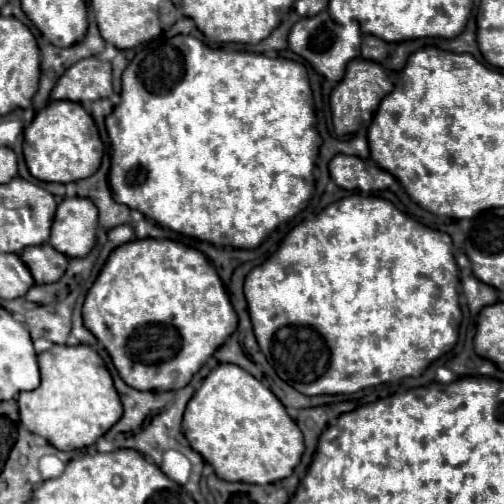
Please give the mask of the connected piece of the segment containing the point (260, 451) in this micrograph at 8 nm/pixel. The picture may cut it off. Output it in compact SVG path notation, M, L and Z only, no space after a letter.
M218 364L206 376L206 380L186 406L182 432L188 438L192 450L202 454L202 458L214 468L216 476L228 482L250 482L250 484L278 482L294 472L304 452L302 432L296 426L296 422L286 414L286 408L280 404L280 400L260 380L256 380L252 374L248 374L236 364Z

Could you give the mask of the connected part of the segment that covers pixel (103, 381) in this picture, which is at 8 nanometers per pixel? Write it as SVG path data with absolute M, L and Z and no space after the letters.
M84 344L52 346L38 354L42 382L36 390L20 392L18 410L22 424L58 450L78 450L92 446L122 416L122 404L112 376L102 358Z

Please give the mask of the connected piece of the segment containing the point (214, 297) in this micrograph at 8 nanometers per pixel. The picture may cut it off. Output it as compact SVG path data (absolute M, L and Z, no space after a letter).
M132 240L108 256L82 308L84 326L108 350L122 380L136 390L180 390L234 332L238 316L210 260L174 240Z

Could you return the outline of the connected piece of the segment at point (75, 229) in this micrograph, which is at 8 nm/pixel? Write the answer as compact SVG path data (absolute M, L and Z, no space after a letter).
M64 198L58 204L50 244L68 258L86 256L96 242L98 210L88 198Z

